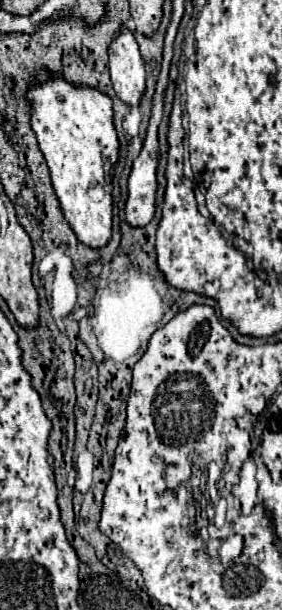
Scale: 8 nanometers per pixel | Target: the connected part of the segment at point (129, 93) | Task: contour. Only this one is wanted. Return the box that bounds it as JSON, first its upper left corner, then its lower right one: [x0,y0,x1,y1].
[109,23,145,105]

